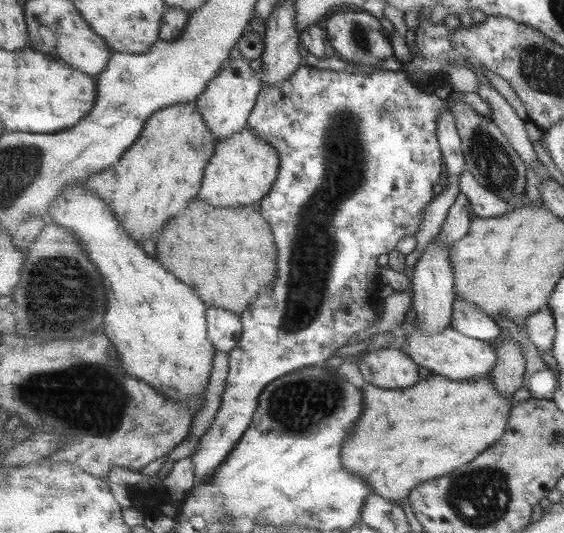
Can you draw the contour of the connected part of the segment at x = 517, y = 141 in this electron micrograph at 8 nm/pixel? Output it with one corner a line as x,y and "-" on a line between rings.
479,76
478,79
477,93
488,104
491,111
491,119
501,128
501,131
507,136
515,151
521,156
521,159
528,166
535,166
537,155
529,140
529,135
527,135
527,129
525,129
527,120
521,119
515,113
515,109
509,105
509,101
485,77

